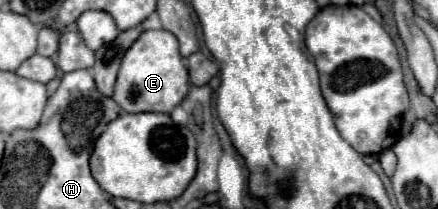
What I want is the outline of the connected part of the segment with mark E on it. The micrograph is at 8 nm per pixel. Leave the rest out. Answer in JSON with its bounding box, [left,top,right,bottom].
[113,29,189,113]

